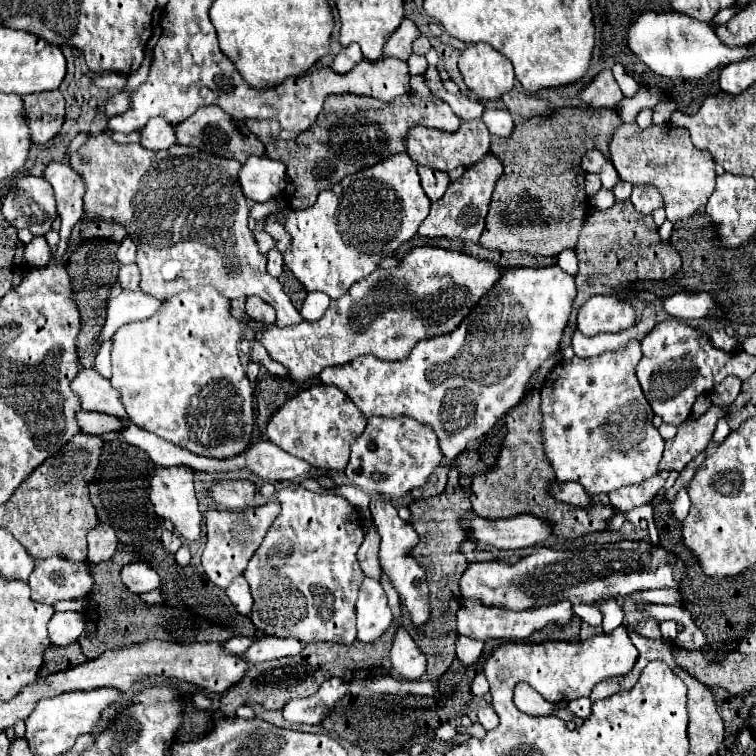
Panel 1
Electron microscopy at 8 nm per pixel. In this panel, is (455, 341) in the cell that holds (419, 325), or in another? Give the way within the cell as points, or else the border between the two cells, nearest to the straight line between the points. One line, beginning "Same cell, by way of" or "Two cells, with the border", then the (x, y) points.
Two cells, with the border (400, 360), (409, 356), (414, 346), (417, 346), (422, 340), (429, 340), (430, 338), (453, 332), (475, 307)

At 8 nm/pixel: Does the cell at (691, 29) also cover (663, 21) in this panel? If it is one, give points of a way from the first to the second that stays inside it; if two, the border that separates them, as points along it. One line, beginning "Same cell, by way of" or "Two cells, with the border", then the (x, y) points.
Same cell, by way of (678, 21)

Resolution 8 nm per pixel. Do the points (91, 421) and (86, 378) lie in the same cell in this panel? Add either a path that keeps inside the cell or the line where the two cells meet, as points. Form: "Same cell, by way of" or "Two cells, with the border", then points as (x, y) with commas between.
Two cells, with the border (81, 409), (87, 411), (101, 412), (107, 415), (118, 417), (123, 422), (123, 427)

